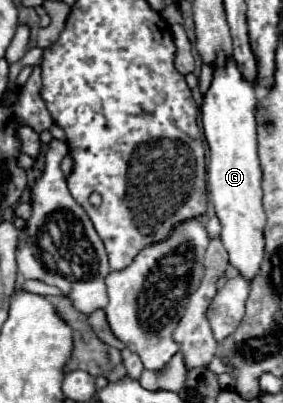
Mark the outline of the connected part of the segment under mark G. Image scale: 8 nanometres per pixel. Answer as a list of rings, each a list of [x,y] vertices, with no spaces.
[[[226,57],[224,65],[212,71],[212,83],[202,101],[202,125],[210,147],[208,161],[208,193],[216,215],[222,223],[222,243],[234,265],[246,279],[252,279],[264,257],[264,225],[262,209],[262,165],[258,159],[256,139],[256,95],[252,83],[242,75],[234,57]]]

